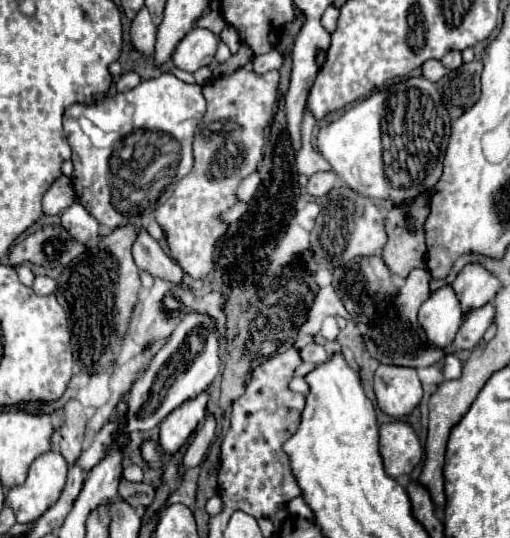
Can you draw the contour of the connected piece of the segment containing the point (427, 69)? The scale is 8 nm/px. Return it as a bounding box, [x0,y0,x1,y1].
[422,60,446,82]

